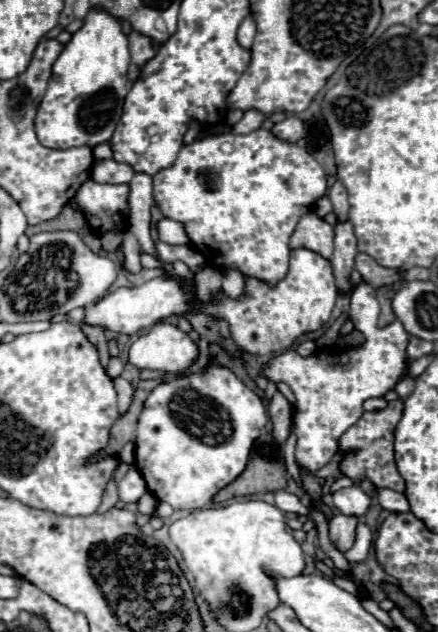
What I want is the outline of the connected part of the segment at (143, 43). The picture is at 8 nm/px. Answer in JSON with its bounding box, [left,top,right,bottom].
[129,31,157,79]

